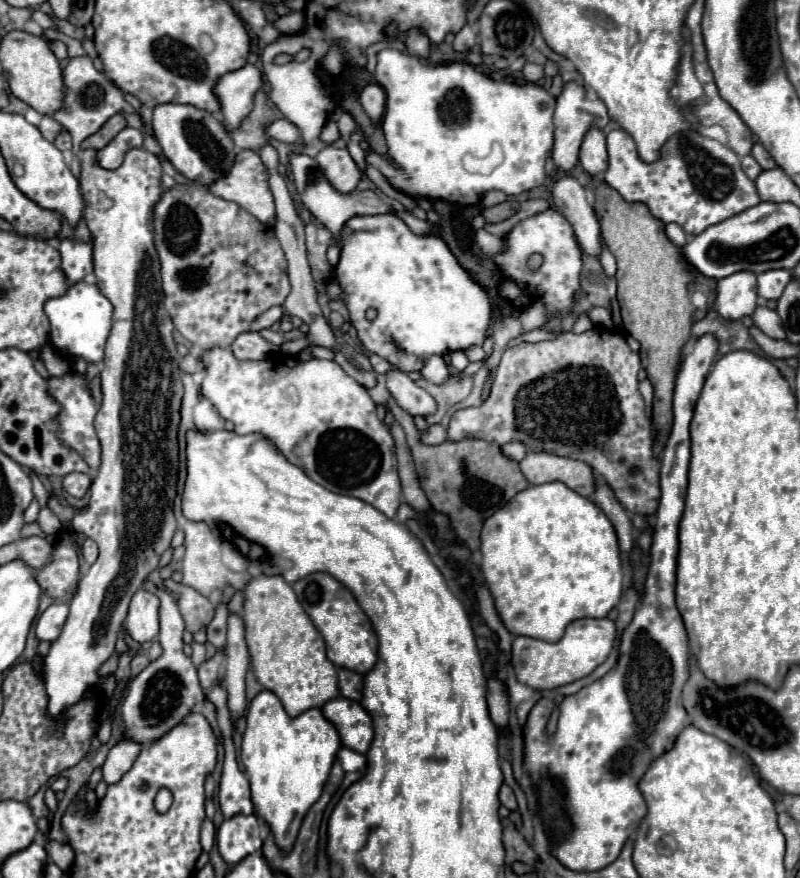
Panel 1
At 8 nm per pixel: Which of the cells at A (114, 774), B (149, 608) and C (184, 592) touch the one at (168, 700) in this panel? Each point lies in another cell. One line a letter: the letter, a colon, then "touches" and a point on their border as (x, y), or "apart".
A: touches (134, 739)
B: touches (159, 608)
C: touches (180, 614)

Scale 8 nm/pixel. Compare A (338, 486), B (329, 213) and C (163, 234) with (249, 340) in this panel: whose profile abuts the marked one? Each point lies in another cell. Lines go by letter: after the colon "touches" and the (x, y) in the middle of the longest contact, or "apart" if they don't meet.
A: touches (251, 359)
B: apart
C: touches (238, 335)

